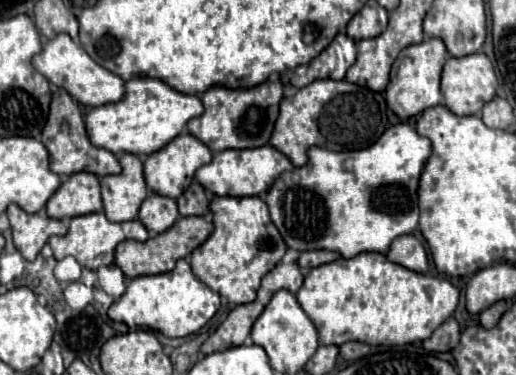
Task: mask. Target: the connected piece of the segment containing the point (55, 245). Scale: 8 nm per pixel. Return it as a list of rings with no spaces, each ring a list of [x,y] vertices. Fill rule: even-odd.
[[[94,212],[94,214],[86,214],[86,216],[76,216],[70,222],[70,230],[66,236],[52,236],[48,240],[54,258],[62,260],[64,256],[74,256],[84,268],[90,270],[98,270],[98,266],[102,264],[114,264],[114,250],[120,242],[124,240],[138,240],[144,242],[148,240],[148,230],[140,220],[130,220],[130,222],[110,222],[104,212]]]

